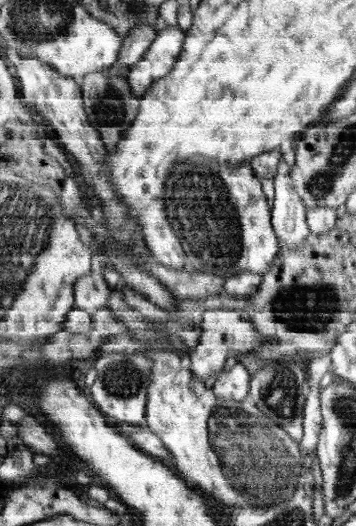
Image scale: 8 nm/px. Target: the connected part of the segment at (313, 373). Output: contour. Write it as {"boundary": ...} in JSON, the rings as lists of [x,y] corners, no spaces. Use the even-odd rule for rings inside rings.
{"boundary":[[[330,355],[322,357],[322,359],[314,359],[310,369],[308,369],[308,373],[310,373],[308,387],[312,391],[308,395],[306,413],[304,413],[304,427],[306,427],[306,437],[304,437],[304,443],[302,443],[304,455],[316,455],[318,453],[320,435],[322,435],[322,429],[324,429],[324,415],[322,415],[322,405],[320,405],[322,391],[318,389],[318,381],[328,373],[328,369],[330,369]]]}

